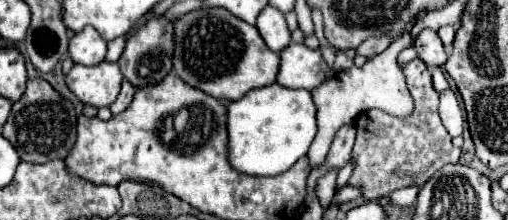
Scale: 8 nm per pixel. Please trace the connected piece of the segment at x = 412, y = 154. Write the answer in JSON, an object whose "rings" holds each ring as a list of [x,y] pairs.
{"rings":[[[417,57],[403,67],[403,75],[407,89],[415,101],[411,115],[397,119],[381,109],[371,109],[355,121],[357,141],[353,157],[357,165],[349,179],[349,185],[363,187],[363,197],[369,201],[381,199],[387,193],[407,185],[421,187],[435,171],[447,163],[457,163],[461,155],[461,149],[451,143],[451,135],[439,119],[439,93],[435,93],[431,85],[431,73],[427,71],[427,65]]]}

